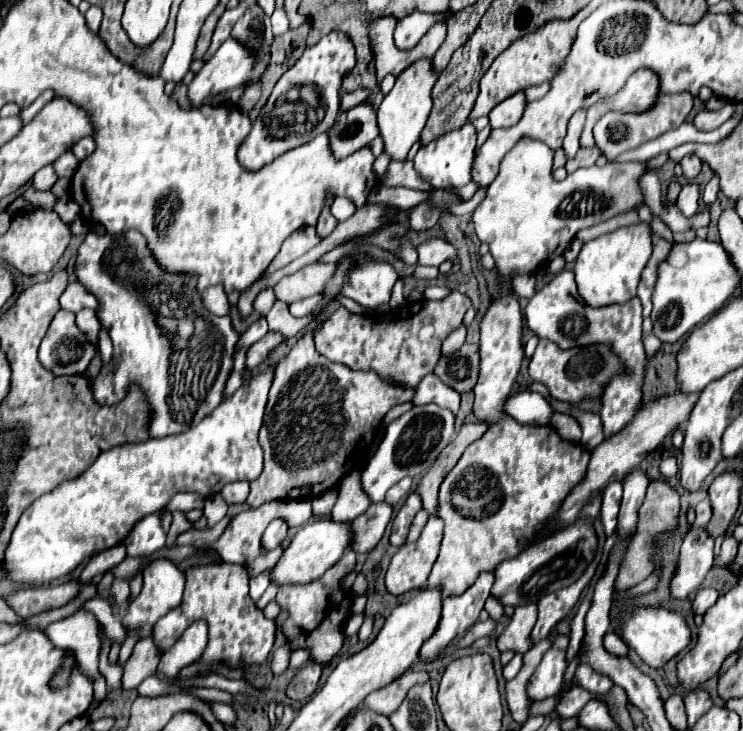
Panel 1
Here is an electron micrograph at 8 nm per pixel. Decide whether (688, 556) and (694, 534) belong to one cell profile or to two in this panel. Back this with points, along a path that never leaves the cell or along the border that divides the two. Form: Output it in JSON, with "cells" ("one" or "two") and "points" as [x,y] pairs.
{"cells":"one","points":[[687,547]]}

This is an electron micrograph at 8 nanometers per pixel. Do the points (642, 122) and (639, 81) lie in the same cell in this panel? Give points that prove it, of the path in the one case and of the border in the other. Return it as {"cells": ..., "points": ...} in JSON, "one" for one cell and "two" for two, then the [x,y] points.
{"cells":"two","points":[[595,144],[593,129],[597,121],[605,113],[611,111],[640,113],[649,110],[660,92]]}

